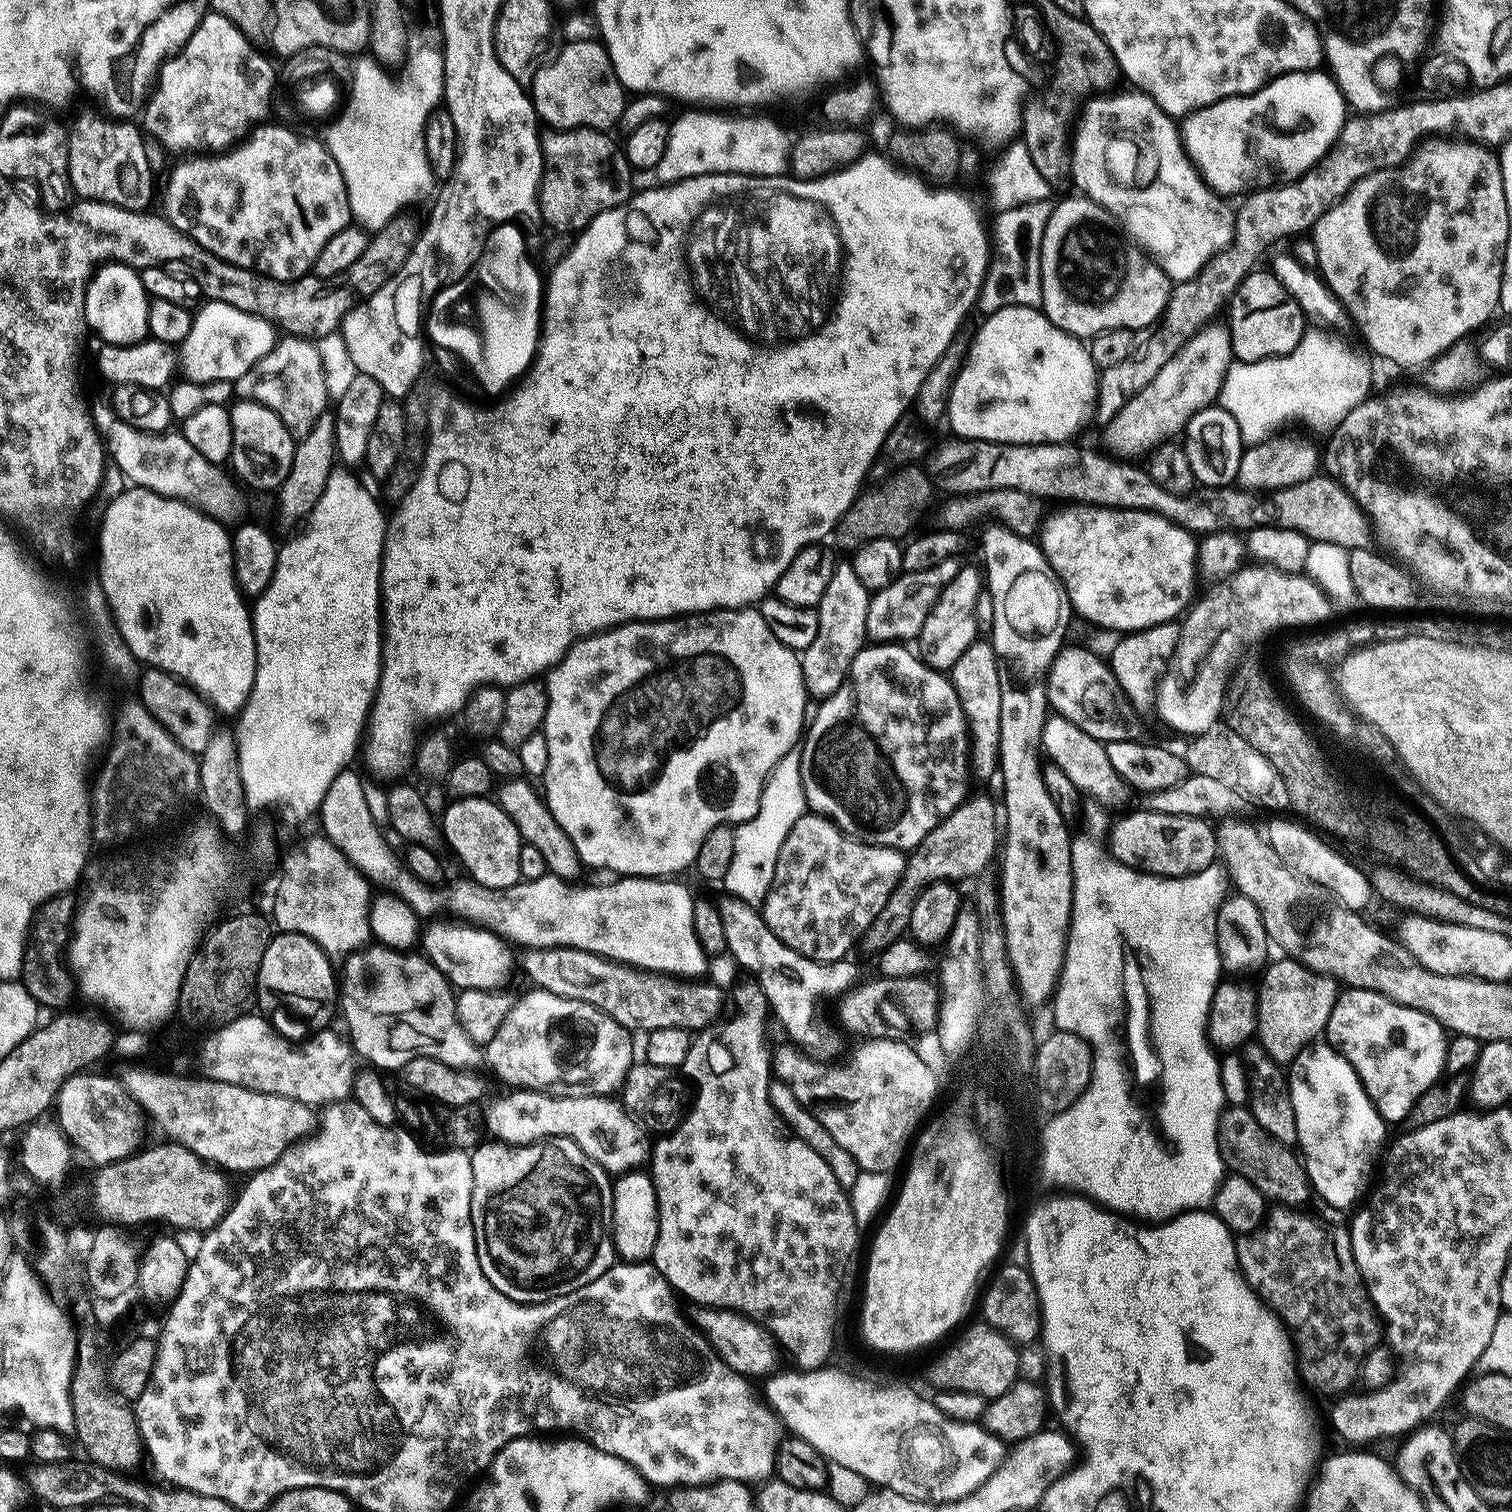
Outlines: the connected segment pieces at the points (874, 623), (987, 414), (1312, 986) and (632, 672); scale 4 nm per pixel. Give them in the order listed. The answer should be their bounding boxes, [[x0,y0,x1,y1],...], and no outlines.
[[866,568,949,642],[946,306,1098,444],[1256,959,1342,1066],[542,607,810,878]]

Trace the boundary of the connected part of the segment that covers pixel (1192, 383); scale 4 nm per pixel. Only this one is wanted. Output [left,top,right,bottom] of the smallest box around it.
[1106,326,1234,458]

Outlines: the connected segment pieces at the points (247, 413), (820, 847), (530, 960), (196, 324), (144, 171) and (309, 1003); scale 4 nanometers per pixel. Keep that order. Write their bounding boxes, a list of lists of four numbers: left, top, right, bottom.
[[230,399,297,489],[762,814,906,964],[523,948,724,1034],[178,300,278,384],[67,109,152,209],[255,932,338,1042]]

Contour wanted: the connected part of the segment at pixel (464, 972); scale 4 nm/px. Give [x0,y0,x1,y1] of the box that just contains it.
[422,918,512,990]

